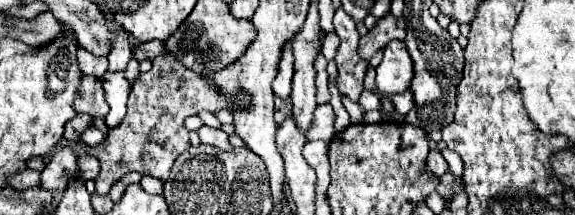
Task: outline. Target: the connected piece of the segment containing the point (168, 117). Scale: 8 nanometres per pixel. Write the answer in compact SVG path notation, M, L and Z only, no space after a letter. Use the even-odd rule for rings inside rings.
M156 58L152 70L140 74L128 98L128 112L120 126L112 128L102 146L90 148L90 154L100 160L100 174L96 182L96 194L108 194L110 186L120 180L126 172L150 174L160 180L168 178L172 162L190 146L184 118L194 116L202 110L216 112L220 108L236 110L248 104L248 96L240 94L232 100L220 96L214 86L208 86L196 72L180 66L176 58Z

